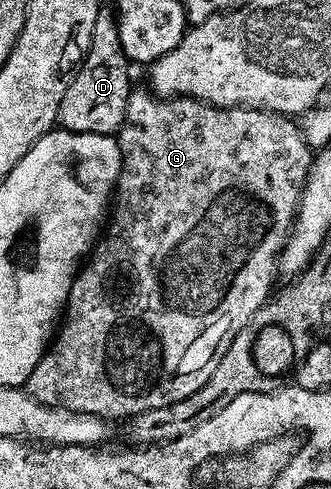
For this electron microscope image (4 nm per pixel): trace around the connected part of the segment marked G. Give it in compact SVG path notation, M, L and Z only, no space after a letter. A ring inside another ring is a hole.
M147 89L132 90L125 109L125 121L117 132L123 164L117 190L113 195L113 210L110 212L109 222L80 266L67 298L61 326L27 379L27 394L32 395L37 402L44 403L46 407L60 407L66 411L95 415L98 419L108 421L123 421L142 411L173 405L197 393L197 389L201 389L201 385L205 385L205 381L213 377L213 369L217 369L233 337L241 333L253 313L257 313L257 309L267 302L273 291L271 282L277 276L279 255L291 233L291 224L295 222L295 212L299 209L299 198L303 196L303 187L307 184L307 175L311 172L313 162L313 147L312 151L310 147L312 144L304 128L300 124L299 128L295 123L298 122L294 118L258 107L215 107L211 103L202 103L199 99L160 97Z

